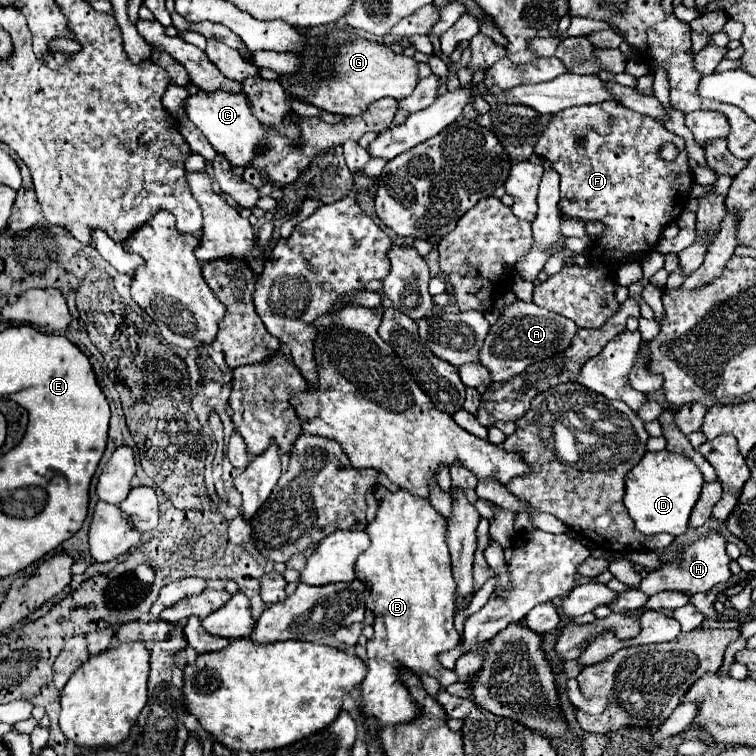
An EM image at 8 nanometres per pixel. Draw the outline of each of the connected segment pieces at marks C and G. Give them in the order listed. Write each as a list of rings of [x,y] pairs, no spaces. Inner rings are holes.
[[[198,92],[186,98],[186,114],[188,118],[202,130],[208,142],[214,146],[218,154],[230,160],[232,166],[250,166],[256,154],[266,150],[266,128],[256,120],[246,94],[232,92]]]
[[[356,38],[352,42],[344,42],[340,48],[338,48],[338,54],[334,56],[334,68],[336,68],[336,76],[330,78],[326,84],[320,86],[320,90],[316,92],[316,88],[312,88],[312,94],[300,86],[294,86],[292,90],[292,96],[294,98],[300,98],[300,100],[306,100],[322,110],[328,110],[332,114],[342,114],[342,116],[360,116],[364,114],[364,110],[368,110],[368,106],[380,98],[394,98],[394,100],[404,100],[412,94],[412,90],[416,88],[418,84],[418,62],[406,54],[396,54],[392,52],[388,46],[384,44],[378,44],[378,42],[370,42],[370,40],[364,40],[364,38]]]

